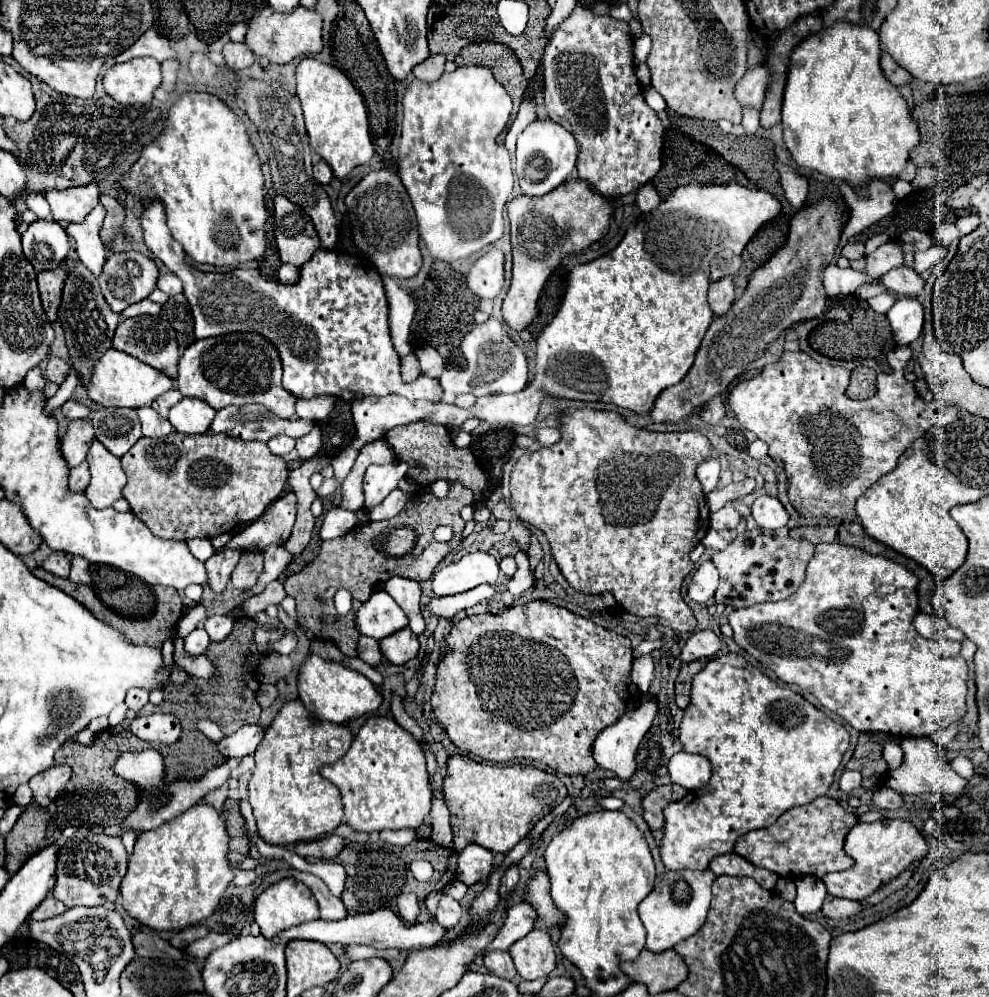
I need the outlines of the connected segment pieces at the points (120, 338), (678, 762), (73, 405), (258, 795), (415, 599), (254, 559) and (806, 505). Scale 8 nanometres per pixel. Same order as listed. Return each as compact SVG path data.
M140 315L140 317L120 321L116 335L114 335L114 349L140 359L142 363L166 373L172 379L178 377L180 350L178 343L176 343L176 331L160 315Z
M680 751L668 761L668 773L672 777L672 783L696 791L708 785L712 767L706 757Z
M66 401L66 403L62 405L62 413L64 413L68 419L84 419L84 417L88 417L90 409L84 407L84 405L80 405L80 403L76 403L76 401Z
M300 699L282 705L254 753L256 769L248 785L248 799L266 843L314 841L342 823L342 795L334 783L320 775L320 767L338 761L350 749L352 739L346 723L314 721Z
M392 577L386 581L384 591L402 607L408 617L408 627L420 635L424 631L424 617L420 611L420 585L404 577Z
M244 551L238 565L234 567L232 571L232 585L240 591L250 591L256 583L258 583L258 577L260 573L264 571L264 561L262 561L262 555L260 553L250 553L250 551Z
M896 347L888 353L888 373L878 373L876 393L870 399L852 401L844 395L848 387L850 371L830 363L816 363L802 351L782 353L778 363L766 365L750 381L738 383L730 395L728 403L736 419L752 431L758 439L768 443L770 457L782 463L788 477L788 499L794 509L804 517L834 517L840 521L854 521L854 505L858 497L874 485L884 473L890 473L898 457L926 431L938 423L950 425L958 419L958 407L944 403L926 403L918 397L912 383L904 379L904 367L910 361L912 351L908 347Z

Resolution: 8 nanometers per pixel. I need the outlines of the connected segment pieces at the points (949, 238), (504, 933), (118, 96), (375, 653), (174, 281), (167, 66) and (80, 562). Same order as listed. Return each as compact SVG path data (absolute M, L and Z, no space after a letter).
M945 222L941 227L934 230L932 237L935 243L948 247L955 239L960 237L960 233L954 223Z
M522 901L518 905L512 905L508 909L508 915L506 915L506 921L504 921L504 927L502 927L500 935L496 935L496 939L484 949L484 953L494 951L494 949L508 951L512 943L526 937L534 929L536 919L538 919L538 913L536 913L534 905L530 905L526 901Z
M152 57L118 63L104 75L106 93L124 105L148 105L158 85L160 63Z
M360 635L360 641L358 641L358 655L362 661L370 663L372 667L380 663L382 659L382 653L380 653L380 645L376 639L368 637L368 635Z
M174 273L160 275L160 279L158 279L158 289L162 289L162 291L168 293L168 295L178 295L178 293L182 293L182 281L180 281Z
M170 59L170 61L164 61L162 63L162 87L166 91L172 91L174 89L176 71L178 71L178 61L176 59Z
M72 557L72 569L70 569L70 579L74 583L86 583L90 585L90 563L86 563L84 557Z

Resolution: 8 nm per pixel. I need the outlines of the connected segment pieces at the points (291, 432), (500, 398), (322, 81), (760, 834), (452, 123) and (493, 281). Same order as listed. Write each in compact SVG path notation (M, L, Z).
M242 405L220 409L212 421L210 431L242 437L244 441L268 441L274 435L298 439L308 433L308 421L278 419L262 405Z
M684 185L684 187L678 187L666 201L662 201L654 211L650 213L642 213L638 217L638 223L630 225L624 239L618 243L618 247L614 251L610 251L608 255L604 257L598 257L594 261L588 261L588 263L582 263L582 265L576 265L572 271L570 271L570 277L568 277L568 287L566 287L566 295L562 299L562 305L556 313L556 317L544 327L544 331L538 335L536 339L536 375L534 375L534 381L522 391L522 393L516 393L516 395L488 395L488 397L478 397L476 405L466 411L466 409L460 409L456 405L448 405L448 403L432 403L432 401L408 401L404 397L364 397L364 399L358 399L352 403L352 417L354 417L354 425L356 425L356 437L354 441L350 443L350 447L346 447L340 457L334 457L332 459L332 467L334 467L334 479L338 483L336 491L330 495L330 503L334 507L340 507L340 501L342 501L342 483L344 479L348 477L348 473L352 471L354 467L354 461L358 457L358 451L360 447L366 443L366 441L372 441L372 439L382 439L390 429L398 427L398 425L408 425L412 421L430 421L430 423L442 423L450 429L458 429L468 417L478 417L482 421L488 421L488 423L498 423L498 425L506 427L511 425L532 425L536 419L538 419L538 411L540 411L540 401L544 397L554 397L554 399L572 399L572 401L600 401L600 403L612 403L612 405L618 405L618 407L624 407L624 409L630 409L634 413L648 413L654 405L654 399L658 397L660 391L664 391L666 387L682 381L682 377L688 373L688 369L692 367L694 363L694 355L704 339L704 333L708 331L714 315L706 303L706 291L708 291L708 285L710 285L710 279L708 279L708 265L710 265L710 259L720 251L720 249L732 249L732 251L738 251L738 255L742 253L742 249L746 247L746 243L750 241L750 237L760 229L760 225L764 225L766 221L774 219L776 215L780 213L780 203L778 199L774 199L770 193L766 191L760 191L760 189L746 189L742 185Z
M304 57L296 69L296 95L302 103L310 143L338 179L346 177L356 165L368 163L372 159L374 145L370 139L364 99L338 67Z
M818 797L810 805L788 809L776 821L776 825L746 833L736 841L734 851L756 867L764 867L784 879L794 879L794 875L814 875L822 879L828 873L846 871L854 865L854 859L844 853L844 839L848 829L852 829L856 823L858 817L846 811L836 799Z
M470 65L470 67L458 67L452 73L444 73L438 81L434 83L426 83L426 81L418 81L414 79L412 83L408 83L406 93L404 93L404 121L402 121L402 139L400 139L400 147L398 147L398 173L400 179L410 195L410 201L414 205L416 211L416 219L418 219L418 233L420 239L424 239L430 255L438 261L446 261L446 263L454 263L458 259L468 259L474 253L480 253L486 245L498 241L504 233L504 205L510 199L512 187L514 187L514 175L510 169L510 155L506 151L506 147L502 143L496 141L496 137L506 129L508 119L510 119L510 111L512 111L512 99L506 93L506 89L494 79L492 71L482 67L482 65Z
M492 249L482 255L466 275L466 285L480 299L494 299L504 287L504 253Z

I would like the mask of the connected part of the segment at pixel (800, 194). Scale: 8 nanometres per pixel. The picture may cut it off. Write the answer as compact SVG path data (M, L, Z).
M776 163L780 175L782 175L782 189L784 190L787 201L794 207L798 213L804 207L804 199L808 195L808 181L800 175L796 175L790 167Z

